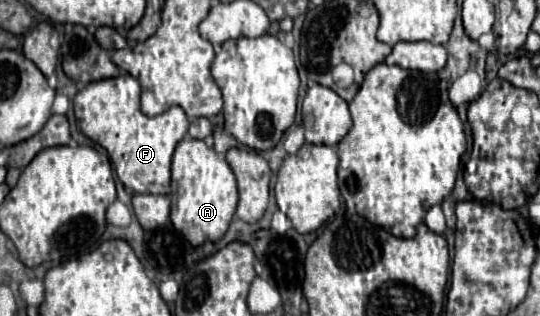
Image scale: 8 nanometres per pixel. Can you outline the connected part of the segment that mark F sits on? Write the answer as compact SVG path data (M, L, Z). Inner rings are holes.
M119 75L89 83L75 95L73 109L81 131L107 149L117 177L127 191L163 195L171 191L171 157L177 143L187 135L189 121L181 107L171 107L155 117L143 115L139 95L139 81L131 75Z

